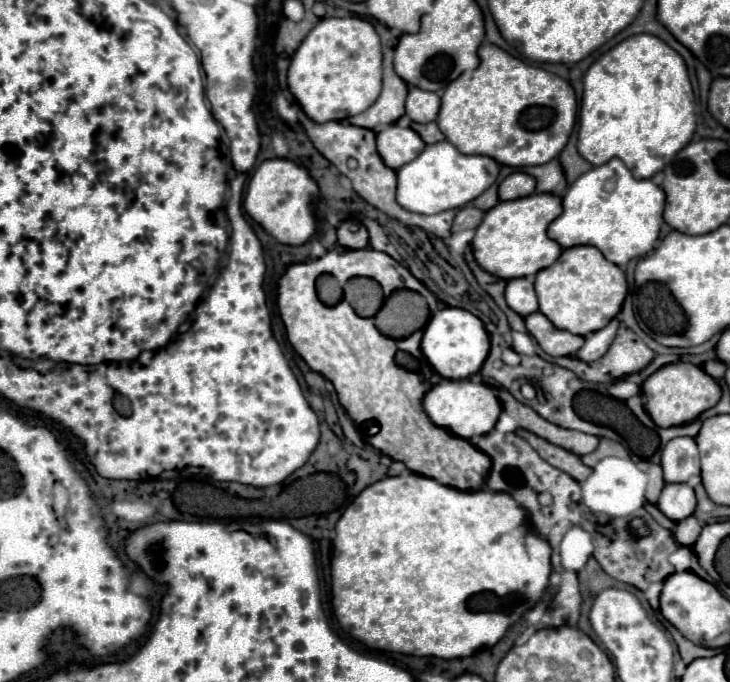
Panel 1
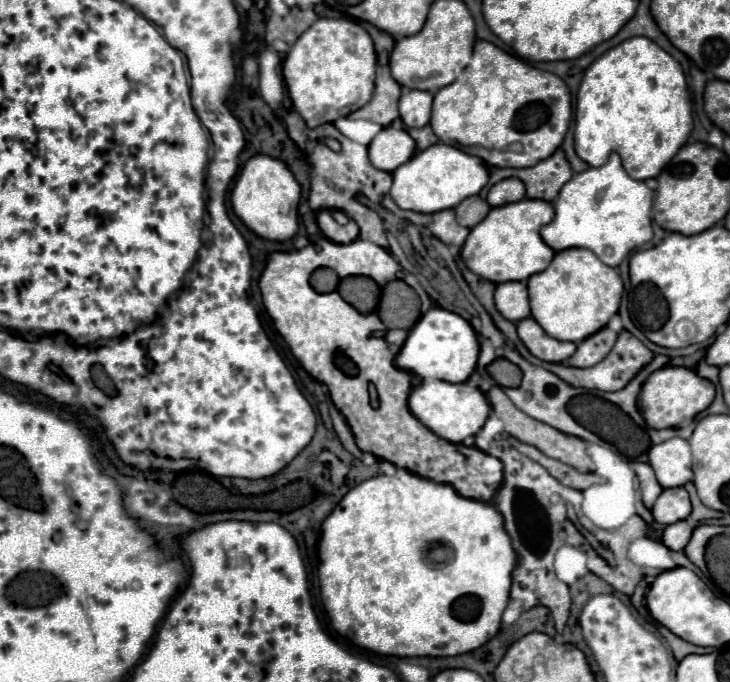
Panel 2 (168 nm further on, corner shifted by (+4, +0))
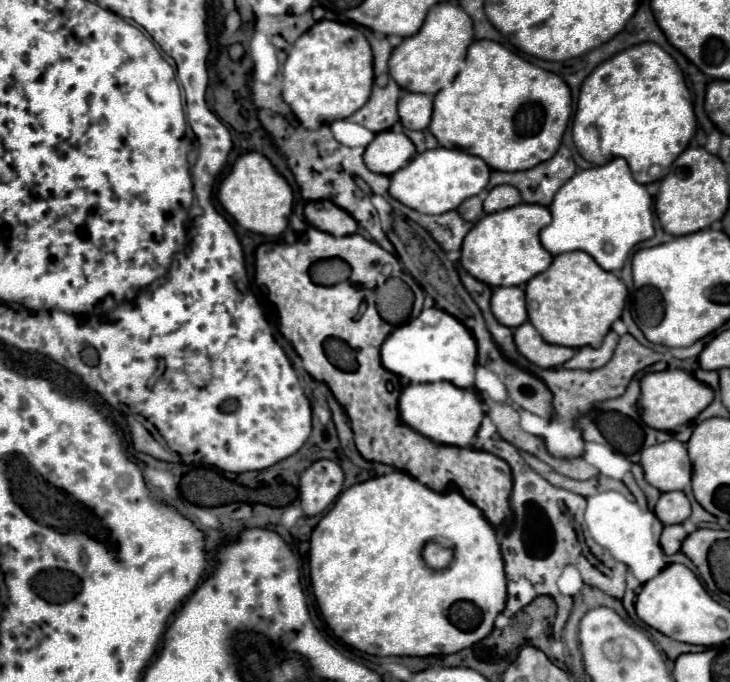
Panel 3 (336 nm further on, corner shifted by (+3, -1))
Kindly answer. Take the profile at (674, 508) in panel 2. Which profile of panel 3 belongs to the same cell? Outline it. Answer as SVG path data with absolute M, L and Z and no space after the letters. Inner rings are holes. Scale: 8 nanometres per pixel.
M665 492L661 494L655 506L657 518L667 524L681 524L691 514L691 504L683 492Z

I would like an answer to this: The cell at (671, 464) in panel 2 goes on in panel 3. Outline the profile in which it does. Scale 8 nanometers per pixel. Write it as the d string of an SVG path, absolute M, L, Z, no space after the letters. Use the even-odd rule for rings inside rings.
M679 440L655 444L643 450L639 460L645 480L659 492L685 490L691 484L691 462L687 446Z

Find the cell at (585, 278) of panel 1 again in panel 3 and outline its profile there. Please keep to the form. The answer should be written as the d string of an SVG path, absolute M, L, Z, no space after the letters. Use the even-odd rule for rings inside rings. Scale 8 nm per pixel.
M565 252L555 256L545 272L533 276L533 280L525 284L525 294L529 322L541 332L547 344L597 348L611 330L611 324L621 316L627 288L613 272L605 272L589 254Z

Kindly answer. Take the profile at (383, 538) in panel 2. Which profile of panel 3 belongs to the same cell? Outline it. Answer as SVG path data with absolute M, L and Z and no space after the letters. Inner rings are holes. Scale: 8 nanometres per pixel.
M391 472L379 478L365 480L361 484L355 484L347 488L335 502L335 506L327 512L327 516L321 518L321 522L313 528L311 532L311 550L309 550L309 568L311 568L311 584L313 584L313 594L317 598L319 610L323 612L323 618L327 626L333 630L337 638L341 638L345 644L373 654L373 656L440 656L459 652L463 648L469 648L483 640L491 630L497 614L503 612L505 608L505 572L503 572L503 560L501 560L501 550L495 538L495 528L489 524L489 520L483 516L483 512L465 500L459 492L433 492L421 482L413 480L409 474L403 472ZM437 538L447 538L453 546L453 564L447 566L445 570L433 570L425 564L421 552L423 546L431 540Z

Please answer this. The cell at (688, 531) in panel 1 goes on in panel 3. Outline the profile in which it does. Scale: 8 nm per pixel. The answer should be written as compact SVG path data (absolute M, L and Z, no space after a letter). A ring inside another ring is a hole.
M673 524L673 526L665 526L661 532L661 548L665 554L675 554L681 550L683 540L687 538L687 532L681 524Z

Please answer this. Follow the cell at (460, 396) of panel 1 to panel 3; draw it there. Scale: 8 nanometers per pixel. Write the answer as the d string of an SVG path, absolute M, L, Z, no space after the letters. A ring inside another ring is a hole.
M451 382L409 384L399 396L399 416L405 426L413 428L415 432L421 432L421 436L437 444L469 446L483 420L483 406L475 390L457 388Z

